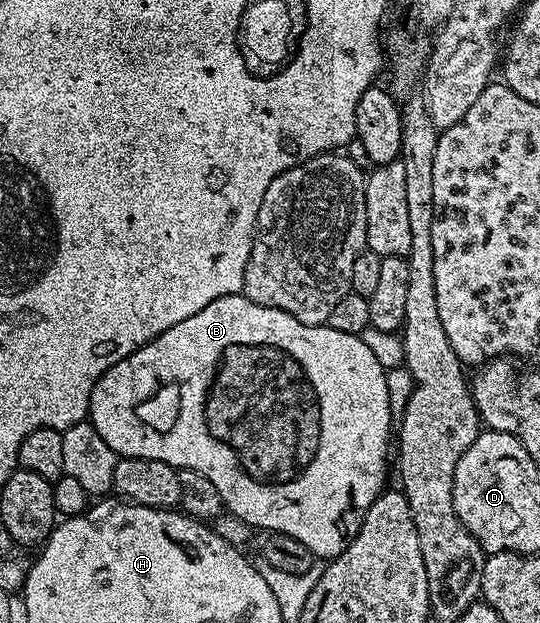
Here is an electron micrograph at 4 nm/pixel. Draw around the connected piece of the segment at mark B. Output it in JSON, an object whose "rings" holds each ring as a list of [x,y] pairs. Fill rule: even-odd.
{"rings":[[[243,294],[229,295],[228,297],[220,297],[216,301],[212,301],[212,305],[204,305],[204,309],[200,309],[200,313],[192,313],[192,317],[187,317],[186,320],[180,321],[180,325],[172,325],[172,329],[164,329],[164,333],[160,333],[160,337],[156,337],[150,343],[146,343],[139,351],[132,352],[127,359],[121,359],[116,365],[112,365],[107,369],[105,373],[94,382],[94,388],[90,394],[88,422],[95,427],[99,437],[108,445],[108,448],[115,451],[117,456],[123,459],[144,457],[152,461],[164,461],[168,465],[172,465],[183,471],[195,471],[196,473],[200,473],[204,477],[208,477],[208,481],[212,481],[212,485],[216,485],[216,493],[220,493],[222,506],[227,512],[235,514],[236,517],[246,522],[251,528],[257,529],[258,531],[259,529],[262,530],[262,533],[296,537],[296,541],[308,545],[310,552],[319,560],[329,561],[335,559],[340,553],[344,553],[344,549],[348,549],[348,545],[354,540],[362,524],[362,519],[359,517],[365,516],[366,510],[372,505],[372,501],[376,501],[376,497],[382,494],[384,488],[387,486],[386,454],[388,454],[389,451],[391,454],[392,451],[392,423],[390,427],[390,383],[386,380],[386,377],[388,377],[388,371],[380,365],[379,361],[376,361],[376,356],[372,354],[372,350],[368,349],[368,345],[364,343],[361,335],[340,333],[340,329],[332,329],[328,325],[323,325],[321,327],[304,325],[300,321],[296,321],[296,317],[292,317],[280,309],[256,305],[250,302]]]}

